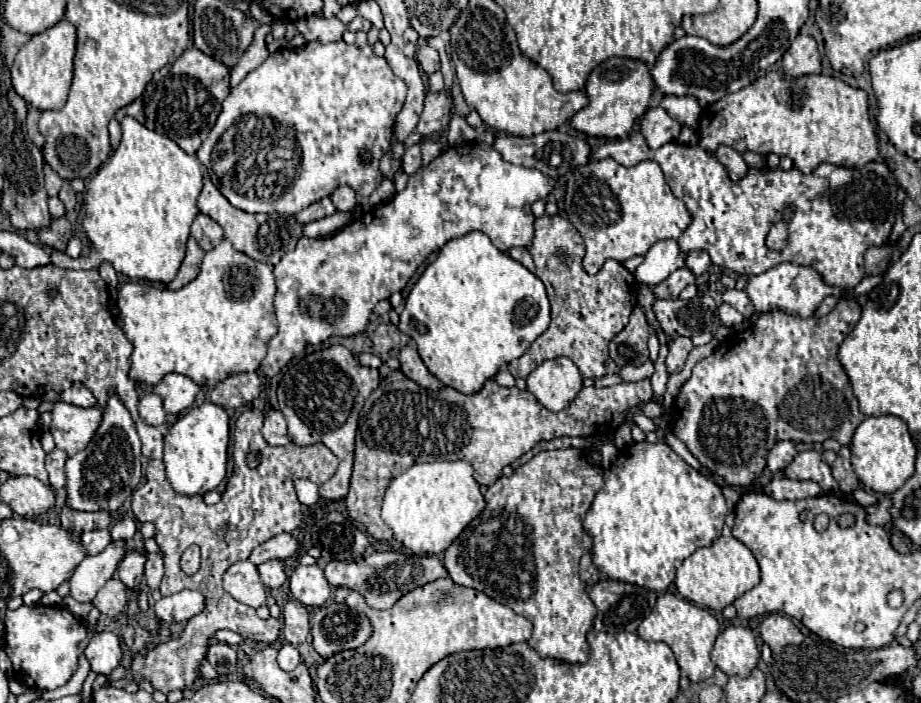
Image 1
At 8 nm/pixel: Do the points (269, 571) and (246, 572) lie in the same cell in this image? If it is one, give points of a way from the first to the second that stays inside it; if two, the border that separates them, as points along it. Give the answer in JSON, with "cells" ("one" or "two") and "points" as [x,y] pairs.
{"cells":"two","points":[[257,567],[258,574],[260,575],[260,582],[262,582],[262,584],[265,586],[265,589],[267,589]]}

